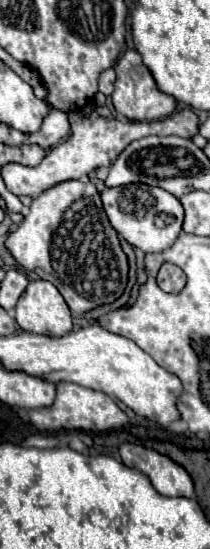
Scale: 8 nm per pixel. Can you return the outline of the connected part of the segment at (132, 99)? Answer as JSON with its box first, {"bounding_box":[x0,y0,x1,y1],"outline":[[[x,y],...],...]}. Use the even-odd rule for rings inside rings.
{"bounding_box":[113,50,177,120],"outline":[[[127,50],[115,64],[115,72],[117,72],[117,80],[115,80],[115,92],[113,92],[113,106],[119,114],[123,114],[129,120],[159,120],[165,118],[169,114],[175,112],[177,100],[169,94],[163,94],[149,68],[141,62],[141,56],[137,50]]]}

